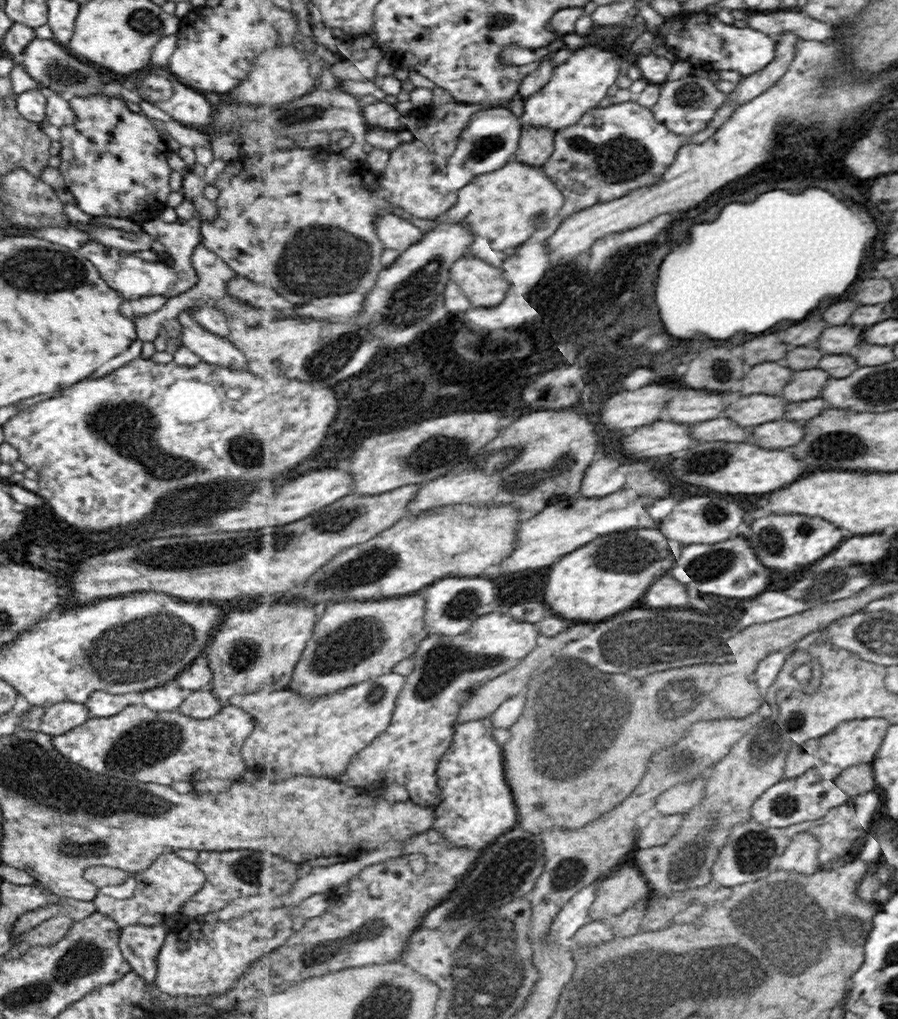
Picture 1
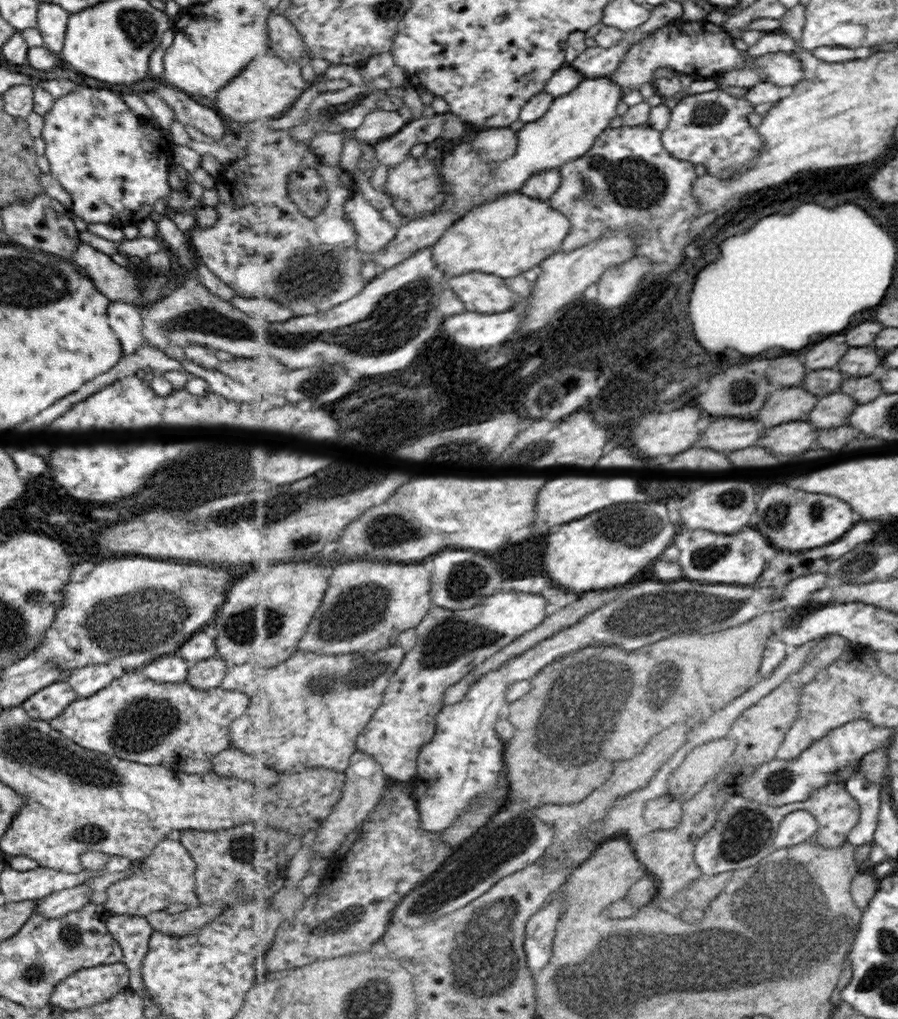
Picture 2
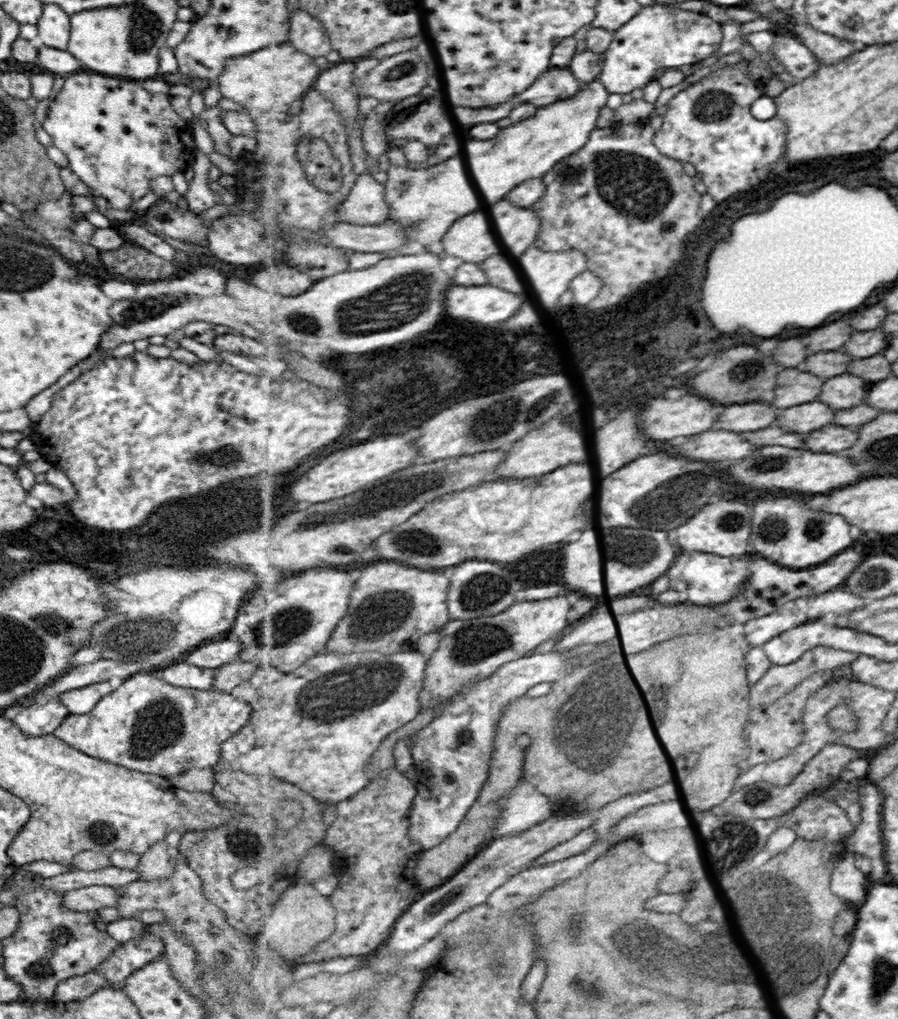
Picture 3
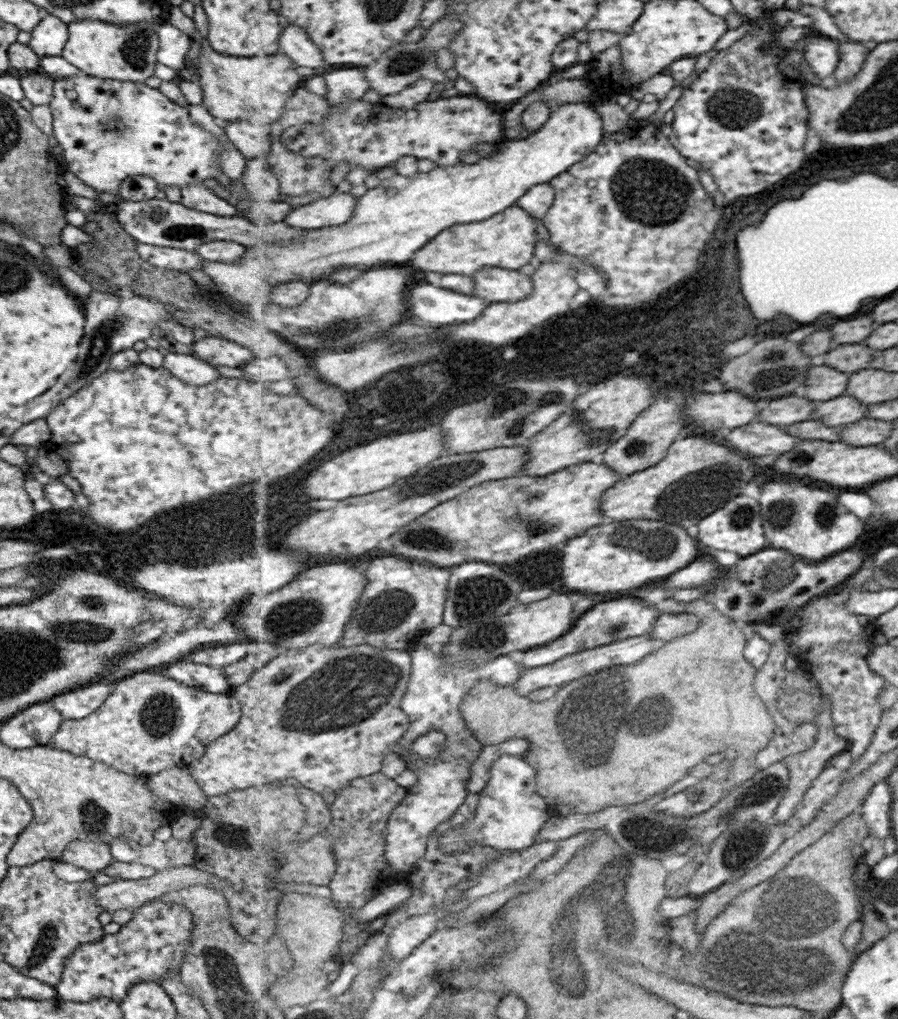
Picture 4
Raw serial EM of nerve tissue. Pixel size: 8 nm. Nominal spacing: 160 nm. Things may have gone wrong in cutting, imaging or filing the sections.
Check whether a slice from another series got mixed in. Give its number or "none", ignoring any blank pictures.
none

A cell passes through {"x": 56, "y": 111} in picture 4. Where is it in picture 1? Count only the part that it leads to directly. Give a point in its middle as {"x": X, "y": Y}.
{"x": 113, "y": 162}

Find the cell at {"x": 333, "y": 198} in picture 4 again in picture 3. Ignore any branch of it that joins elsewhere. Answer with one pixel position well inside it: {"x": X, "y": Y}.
{"x": 368, "y": 205}

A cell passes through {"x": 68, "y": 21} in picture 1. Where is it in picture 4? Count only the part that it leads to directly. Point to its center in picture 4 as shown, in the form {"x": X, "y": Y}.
{"x": 48, "y": 38}

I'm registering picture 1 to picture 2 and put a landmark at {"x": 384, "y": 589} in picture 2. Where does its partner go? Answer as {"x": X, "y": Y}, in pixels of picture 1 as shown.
{"x": 391, "y": 614}

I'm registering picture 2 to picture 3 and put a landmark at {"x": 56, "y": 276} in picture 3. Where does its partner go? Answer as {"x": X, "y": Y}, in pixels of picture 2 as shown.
{"x": 51, "y": 297}

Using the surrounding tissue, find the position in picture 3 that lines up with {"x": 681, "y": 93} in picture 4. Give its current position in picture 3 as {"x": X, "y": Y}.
{"x": 674, "y": 95}

